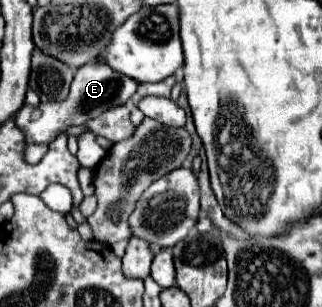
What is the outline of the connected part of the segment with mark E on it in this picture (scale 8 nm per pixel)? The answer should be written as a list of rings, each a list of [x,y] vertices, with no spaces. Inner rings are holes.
[[[92,61],[92,63],[86,63],[76,69],[76,75],[74,75],[74,81],[70,87],[70,95],[64,101],[48,101],[48,103],[40,103],[36,107],[24,105],[16,115],[16,123],[26,133],[28,143],[50,143],[60,133],[64,133],[68,127],[86,125],[86,121],[90,117],[98,117],[98,113],[102,113],[114,105],[128,103],[132,93],[136,91],[136,87],[138,87],[136,81],[130,81],[128,77],[114,73],[108,65],[102,65],[100,61]]]

